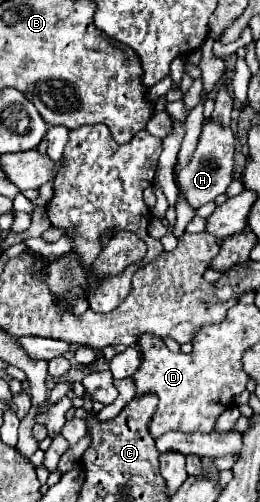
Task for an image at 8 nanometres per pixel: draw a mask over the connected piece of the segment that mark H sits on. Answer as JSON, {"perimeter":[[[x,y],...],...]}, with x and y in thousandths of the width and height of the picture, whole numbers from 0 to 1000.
{"perimeter":[[[800,237],[777,249],[777,265],[762,277],[762,289],[738,305],[738,317],[715,333],[700,333],[677,349],[677,369],[708,384],[723,408],[738,416],[762,416],[808,400],[823,400],[838,388],[869,380],[869,373],[892,361],[892,333],[900,333],[900,269],[885,253],[862,253],[815,237]]]}

